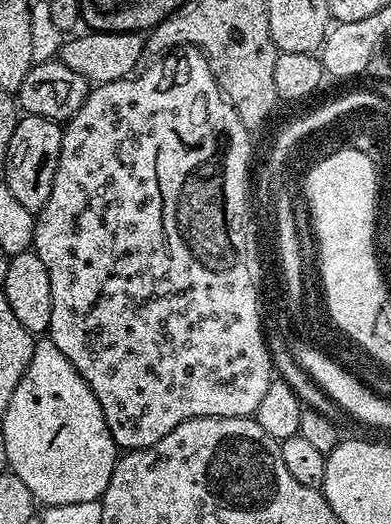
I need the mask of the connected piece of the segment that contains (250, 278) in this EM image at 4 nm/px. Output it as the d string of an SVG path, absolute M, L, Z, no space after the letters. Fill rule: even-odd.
M185 44L171 49L170 52L158 57L151 63L155 64L149 65L143 73L140 71L138 74L127 76L126 79L109 81L104 84L96 83L88 91L81 110L77 110L77 114L73 114L71 119L62 125L61 158L57 158L57 174L53 174L53 190L49 190L49 198L43 209L37 214L35 243L33 245L33 250L41 258L41 262L45 262L45 270L49 270L49 286L53 294L53 314L51 315L49 339L55 343L57 350L61 350L61 354L65 354L65 358L69 358L69 362L73 362L77 374L81 374L81 378L85 378L85 382L93 390L97 402L101 402L101 414L105 414L109 434L113 434L113 442L116 449L119 450L153 446L153 442L161 442L161 438L165 438L165 434L169 434L169 430L177 430L177 426L181 426L181 422L189 422L193 418L201 418L202 416L254 417L257 405L260 404L265 390L269 390L269 382L273 379L271 350L268 341L266 339L263 341L263 320L265 321L265 316L261 311L261 283L253 262L250 261L251 250L245 244L245 230L242 229L244 225L243 194L245 193L243 184L249 180L247 171L251 168L252 133L241 122L241 118L237 118L233 106L223 97L223 91L219 89L213 78L213 70L209 66L207 55L200 48L195 48L192 44Z

